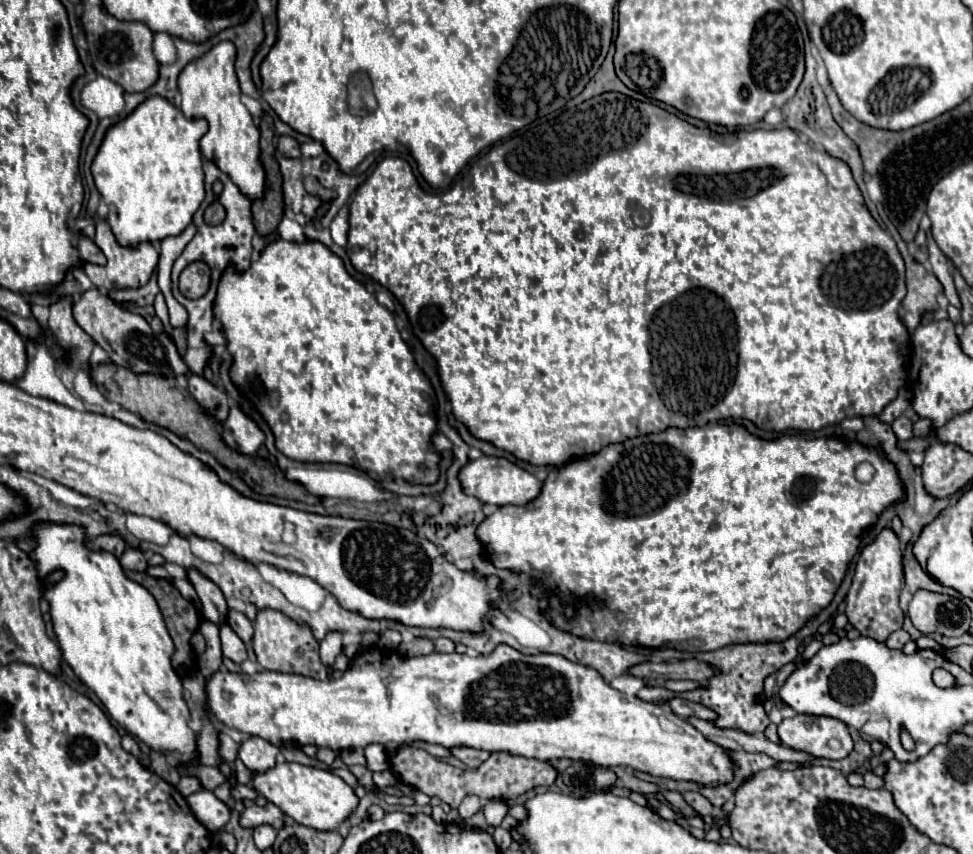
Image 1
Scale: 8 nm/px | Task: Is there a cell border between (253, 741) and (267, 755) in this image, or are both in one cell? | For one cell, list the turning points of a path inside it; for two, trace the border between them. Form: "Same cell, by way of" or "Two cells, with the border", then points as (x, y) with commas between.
Same cell, by way of (260, 746)

